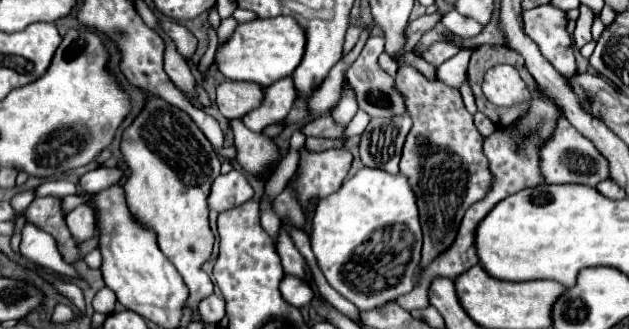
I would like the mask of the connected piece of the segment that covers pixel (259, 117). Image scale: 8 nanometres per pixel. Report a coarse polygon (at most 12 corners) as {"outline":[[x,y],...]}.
{"outline":[[291,76],[267,88],[263,104],[243,116],[261,132],[289,114],[297,90]]}

